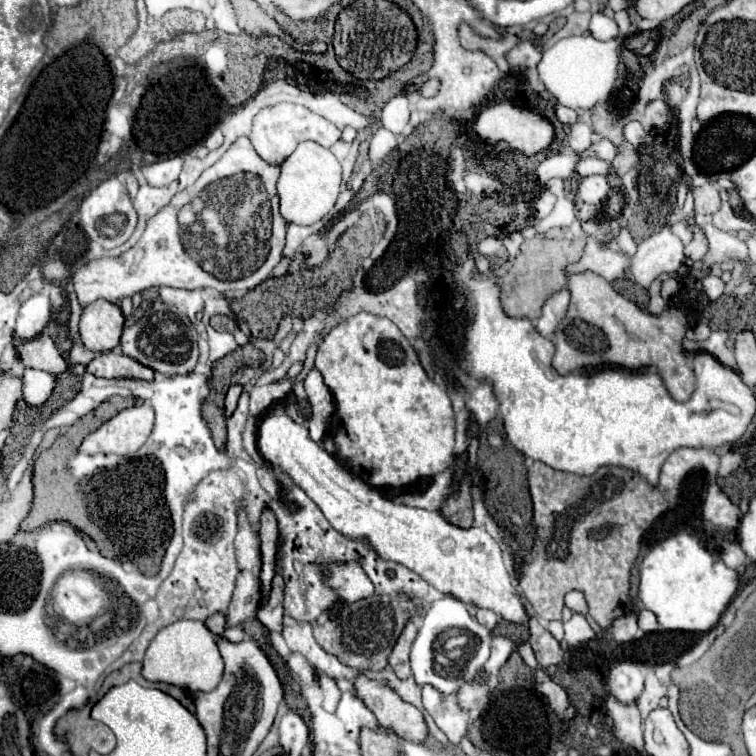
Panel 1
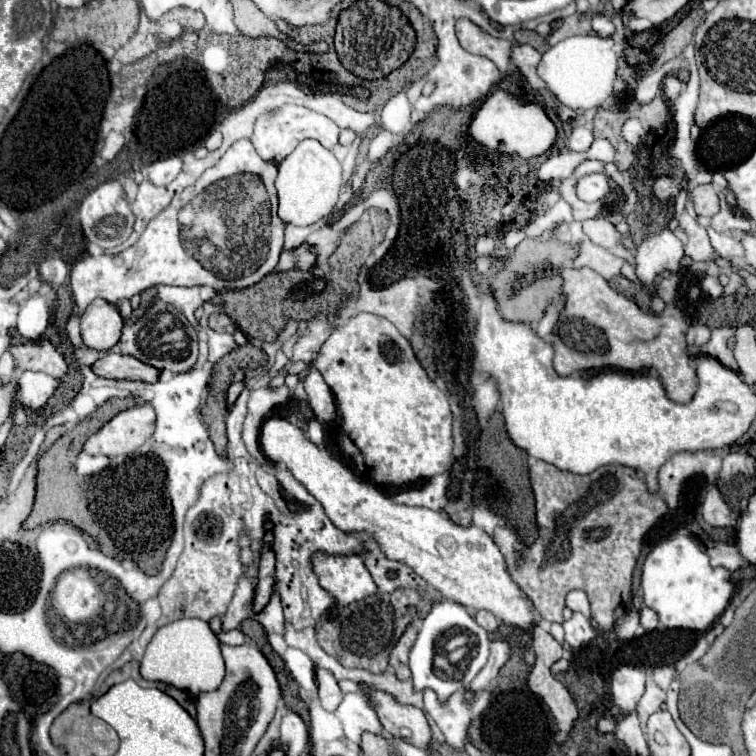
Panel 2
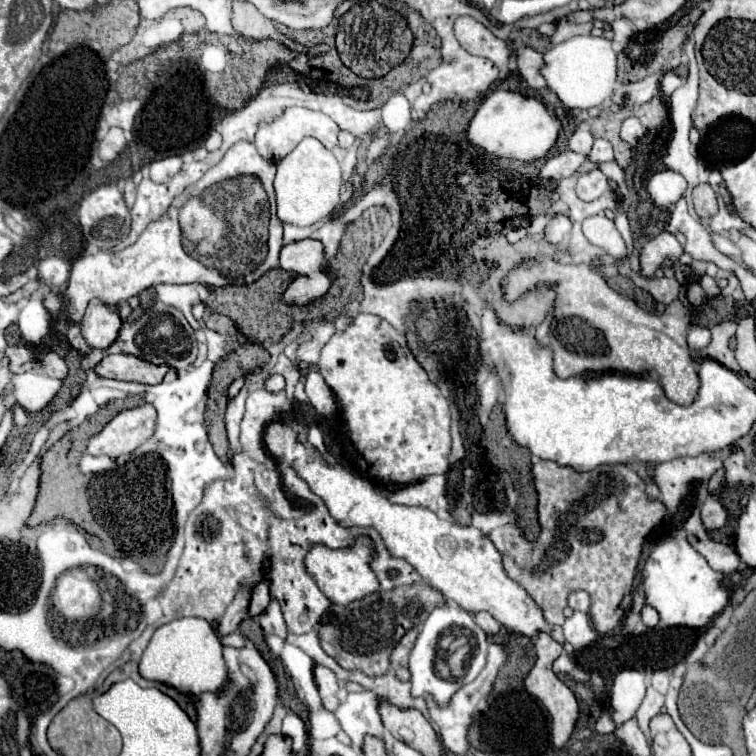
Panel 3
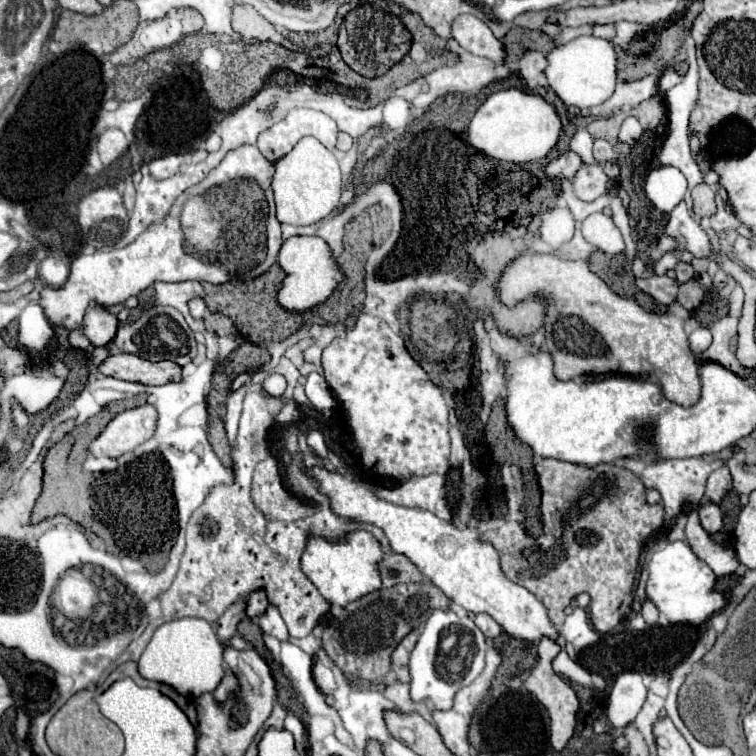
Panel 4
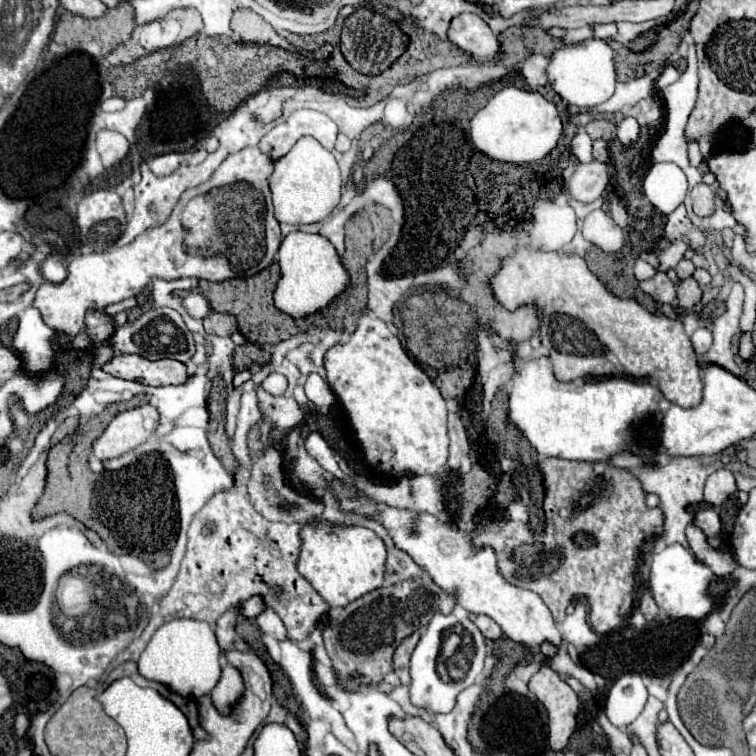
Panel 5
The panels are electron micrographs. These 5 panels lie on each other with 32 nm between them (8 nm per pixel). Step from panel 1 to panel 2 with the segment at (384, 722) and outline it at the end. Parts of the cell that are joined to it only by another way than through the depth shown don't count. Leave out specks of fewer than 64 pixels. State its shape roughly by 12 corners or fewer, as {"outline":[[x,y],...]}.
{"outline":[[358,686],[368,694],[384,730],[420,748],[432,732],[422,710],[392,694]]}

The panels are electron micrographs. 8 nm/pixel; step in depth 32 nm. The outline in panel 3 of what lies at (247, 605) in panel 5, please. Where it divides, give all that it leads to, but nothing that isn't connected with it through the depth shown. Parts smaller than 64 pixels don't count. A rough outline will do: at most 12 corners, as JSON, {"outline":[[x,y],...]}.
{"outline":[[270,582],[252,590],[250,616],[258,616],[270,602]]}

